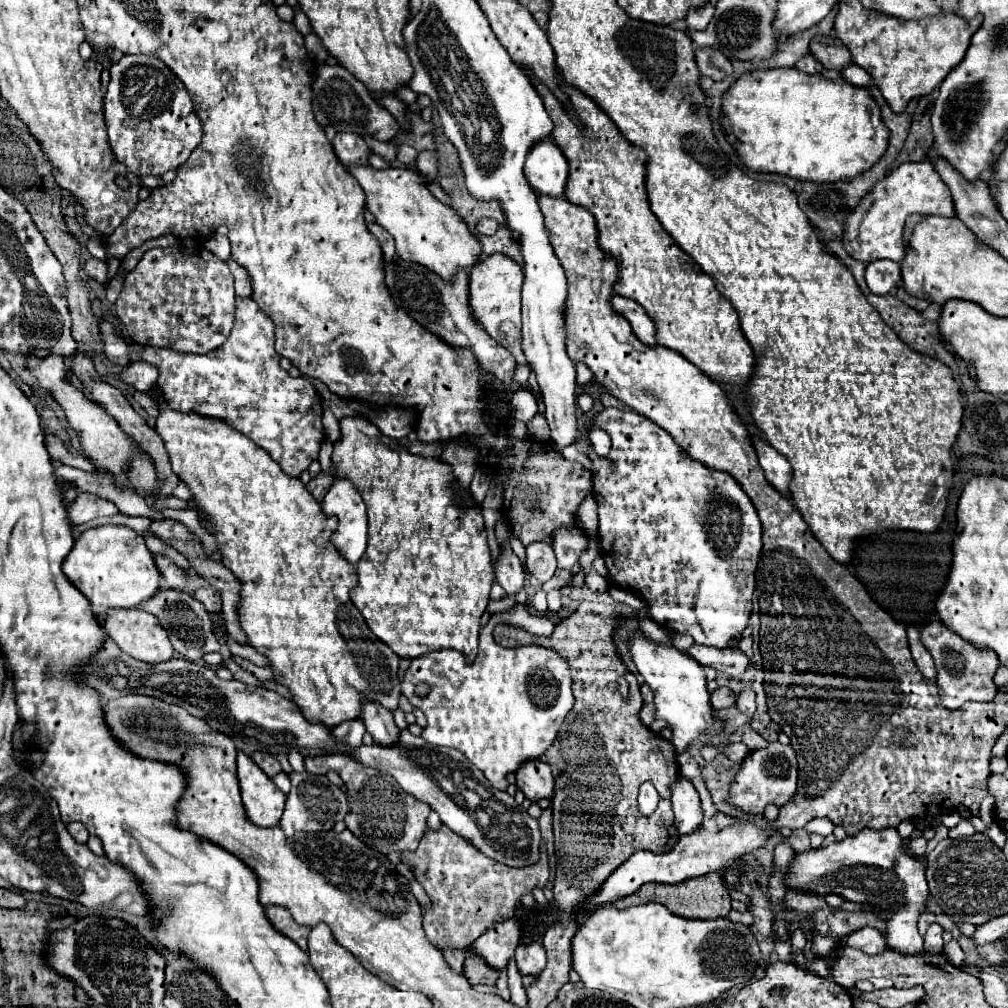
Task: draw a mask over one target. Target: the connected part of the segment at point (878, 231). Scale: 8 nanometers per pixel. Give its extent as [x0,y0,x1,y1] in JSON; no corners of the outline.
[842,161,954,263]

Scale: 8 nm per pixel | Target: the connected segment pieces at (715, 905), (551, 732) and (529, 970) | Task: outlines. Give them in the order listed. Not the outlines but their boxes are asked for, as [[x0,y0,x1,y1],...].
[[614,873,730,919],[402,613,574,791],[514,943,546,975]]

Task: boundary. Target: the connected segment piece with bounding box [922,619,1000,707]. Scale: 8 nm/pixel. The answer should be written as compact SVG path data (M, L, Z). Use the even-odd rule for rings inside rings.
M934 619L930 625L922 627L922 643L934 657L936 669L938 669L938 681L946 683L946 693L940 693L942 701L946 699L948 705L960 707L966 701L990 701L998 693L998 687L994 685L994 675L998 669L998 657L994 651L978 651L958 635L954 635L950 629L946 629L938 619Z

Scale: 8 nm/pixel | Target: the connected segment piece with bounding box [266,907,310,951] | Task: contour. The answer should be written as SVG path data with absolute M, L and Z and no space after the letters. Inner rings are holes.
M266 907L266 917L268 917L268 921L272 923L272 927L274 927L278 933L286 935L286 937L292 939L302 951L306 951L310 929L298 925L298 923L292 919L290 911L284 911L282 907Z

